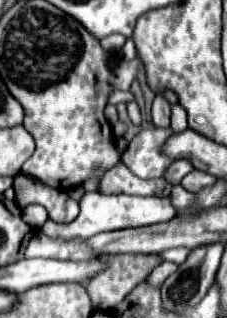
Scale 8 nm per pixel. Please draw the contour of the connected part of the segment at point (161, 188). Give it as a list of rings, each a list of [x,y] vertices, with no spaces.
[[[121,161],[105,173],[101,181],[101,193],[129,193],[129,195],[159,195],[167,197],[171,185],[165,179],[143,181],[135,177]]]

